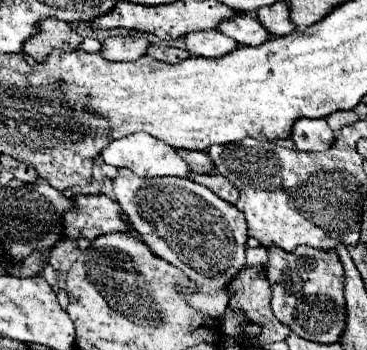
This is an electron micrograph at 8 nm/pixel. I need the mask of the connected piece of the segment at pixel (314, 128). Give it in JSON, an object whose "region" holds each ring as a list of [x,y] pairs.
{"region":[[[304,119],[292,129],[292,139],[300,151],[322,151],[334,141],[334,133],[326,119]]]}

